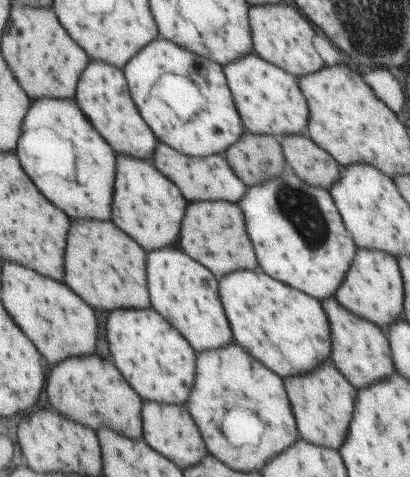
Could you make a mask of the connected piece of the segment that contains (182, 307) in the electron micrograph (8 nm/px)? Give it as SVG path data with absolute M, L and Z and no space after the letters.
M160 248L158 252L150 252L150 300L154 300L152 306L158 308L162 316L172 324L178 324L186 340L195 350L198 348L196 354L232 342L232 332L218 296L216 276L180 248Z

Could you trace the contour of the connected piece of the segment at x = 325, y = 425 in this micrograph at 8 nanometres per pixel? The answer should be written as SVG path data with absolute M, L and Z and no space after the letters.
M331 361L320 364L316 370L312 370L306 376L290 376L284 378L286 384L286 392L292 404L292 412L298 424L298 432L304 440L320 444L322 448L340 448L346 432L348 432L348 424L354 416L352 408L354 408L354 400L356 400L357 390L342 376L338 369Z

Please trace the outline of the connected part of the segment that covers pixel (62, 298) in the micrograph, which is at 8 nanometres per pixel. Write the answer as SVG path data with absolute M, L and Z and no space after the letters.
M5 260L2 261L2 266L2 282L6 282L2 302L50 366L68 356L82 356L94 352L98 322L94 310L80 296L76 296L64 282L46 278L16 262Z

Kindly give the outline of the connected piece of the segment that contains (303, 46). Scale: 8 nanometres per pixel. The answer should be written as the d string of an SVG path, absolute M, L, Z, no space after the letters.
M284 2L274 6L249 6L249 20L253 32L253 50L262 60L282 68L290 76L301 79L324 68L324 61L314 47L315 31L302 13Z

